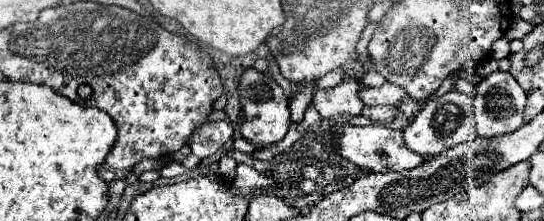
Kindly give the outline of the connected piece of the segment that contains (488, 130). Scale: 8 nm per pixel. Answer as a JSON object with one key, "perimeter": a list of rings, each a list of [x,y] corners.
{"perimeter":[[[491,73],[477,85],[477,95],[473,97],[473,113],[477,123],[477,133],[481,137],[497,137],[519,129],[523,121],[523,107],[525,107],[525,91],[517,85],[511,73]]]}

